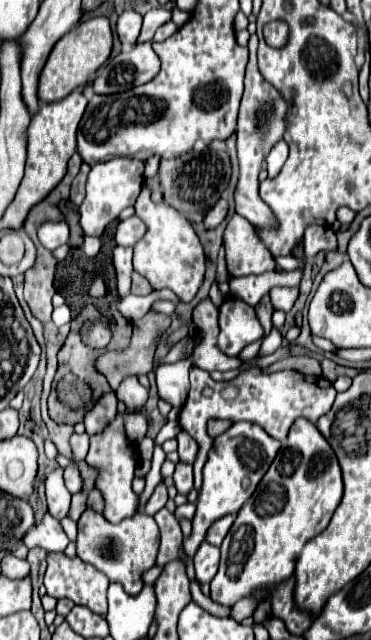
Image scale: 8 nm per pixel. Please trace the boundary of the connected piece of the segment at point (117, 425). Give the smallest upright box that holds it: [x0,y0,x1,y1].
[86,412,138,524]

